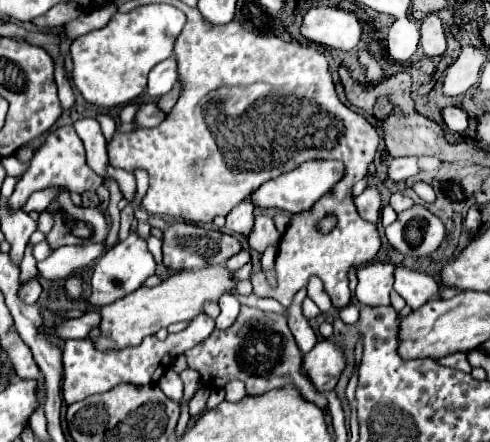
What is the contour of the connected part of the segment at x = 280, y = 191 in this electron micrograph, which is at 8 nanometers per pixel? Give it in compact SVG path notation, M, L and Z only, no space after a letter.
M308 160L308 162L300 164L296 170L282 174L278 178L274 178L272 182L266 182L264 186L260 186L260 190L256 190L256 194L252 194L252 202L262 208L278 208L278 210L286 210L290 214L300 214L300 212L310 210L324 194L328 194L342 180L342 176L344 176L342 162Z

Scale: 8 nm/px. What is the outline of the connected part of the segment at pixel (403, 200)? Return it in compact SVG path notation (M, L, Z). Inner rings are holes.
M398 192L398 194L392 194L392 198L390 198L390 206L396 210L396 214L412 208L412 204L414 204L414 202L412 202L408 196L400 194L400 192Z

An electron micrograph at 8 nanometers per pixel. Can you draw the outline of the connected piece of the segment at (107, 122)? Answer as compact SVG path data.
M98 114L98 116L96 116L96 120L100 122L102 132L104 132L106 140L110 142L110 136L112 136L112 134L114 134L114 130L116 130L116 118L114 118L114 116L110 116L110 114Z

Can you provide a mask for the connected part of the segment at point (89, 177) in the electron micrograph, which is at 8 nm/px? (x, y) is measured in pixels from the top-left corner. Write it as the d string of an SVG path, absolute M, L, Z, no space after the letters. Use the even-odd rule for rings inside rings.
M60 126L60 128L56 128L44 140L44 144L34 152L34 158L30 162L30 168L18 180L18 184L14 188L14 194L10 196L8 204L10 206L16 206L16 208L22 208L22 204L28 200L28 196L32 192L38 192L38 190L44 190L44 188L50 188L50 186L62 186L62 188L68 188L70 192L78 192L78 194L82 194L86 190L100 192L102 194L102 208L106 210L106 206L108 206L108 190L102 186L100 176L96 176L88 168L84 142L80 140L80 136L76 134L76 130L72 126Z

